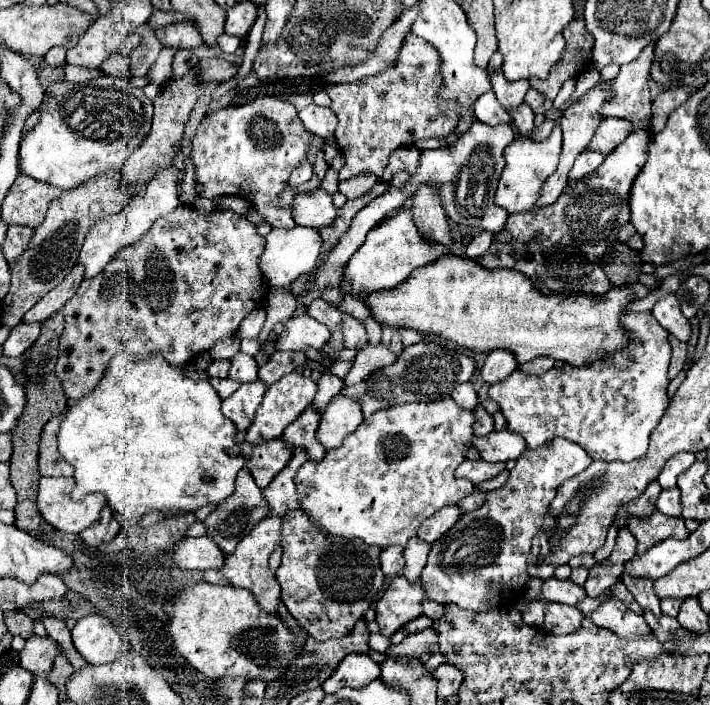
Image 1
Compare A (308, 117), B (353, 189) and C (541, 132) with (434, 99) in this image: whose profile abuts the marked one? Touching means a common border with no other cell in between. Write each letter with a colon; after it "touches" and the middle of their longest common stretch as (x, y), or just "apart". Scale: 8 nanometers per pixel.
A: touches (336, 117)
B: touches (360, 174)
C: apart

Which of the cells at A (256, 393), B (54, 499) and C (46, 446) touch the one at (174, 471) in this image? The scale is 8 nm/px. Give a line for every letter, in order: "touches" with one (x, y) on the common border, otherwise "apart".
A: touches (228, 417)
B: touches (100, 493)
C: touches (58, 450)

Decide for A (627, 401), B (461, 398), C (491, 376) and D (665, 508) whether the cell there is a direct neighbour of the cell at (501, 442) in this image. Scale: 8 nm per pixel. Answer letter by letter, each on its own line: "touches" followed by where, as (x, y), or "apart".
A: touches (518, 434)
B: apart
C: apart
D: apart

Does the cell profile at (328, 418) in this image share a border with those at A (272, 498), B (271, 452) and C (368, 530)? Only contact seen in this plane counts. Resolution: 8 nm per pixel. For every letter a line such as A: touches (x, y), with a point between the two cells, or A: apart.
A: apart
B: apart
C: touches (346, 436)

